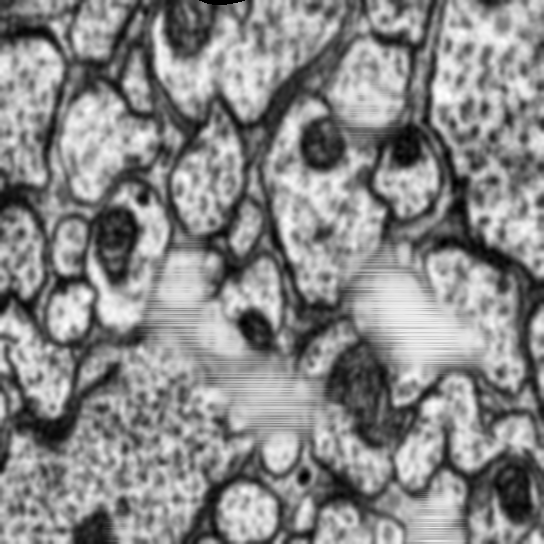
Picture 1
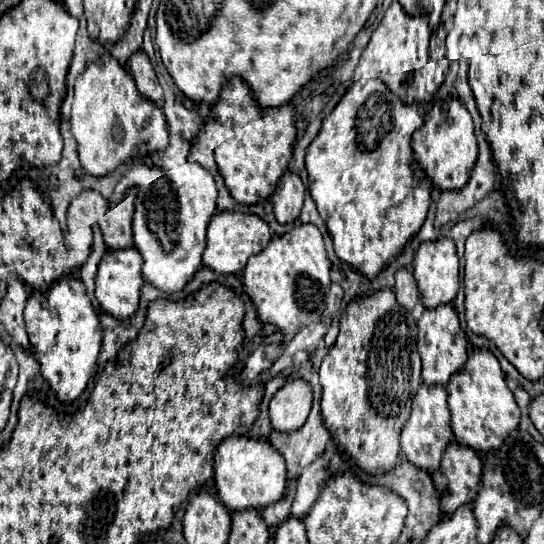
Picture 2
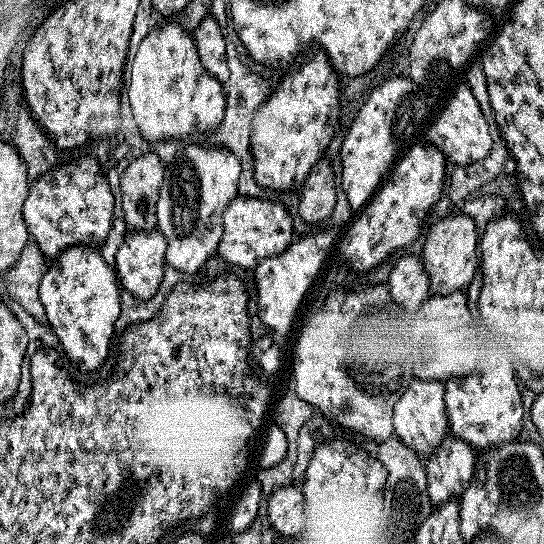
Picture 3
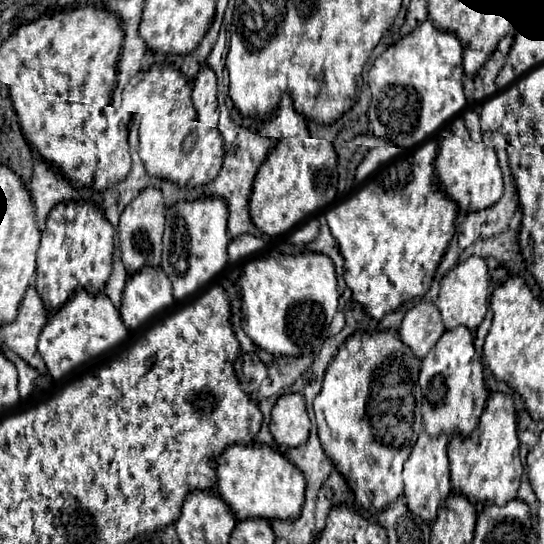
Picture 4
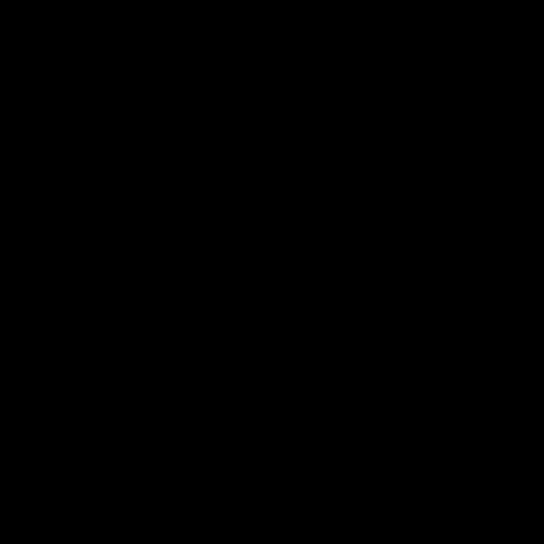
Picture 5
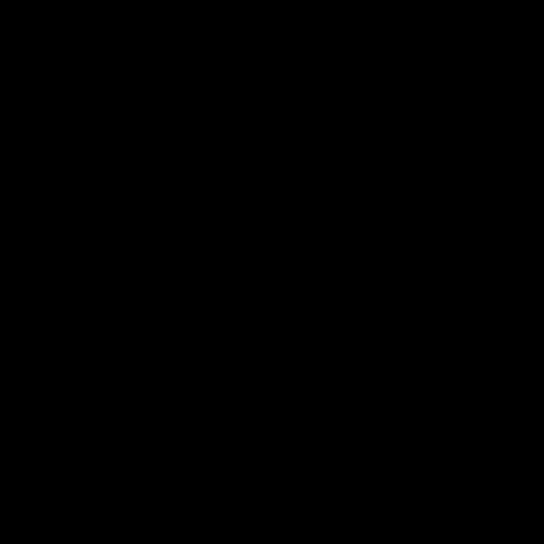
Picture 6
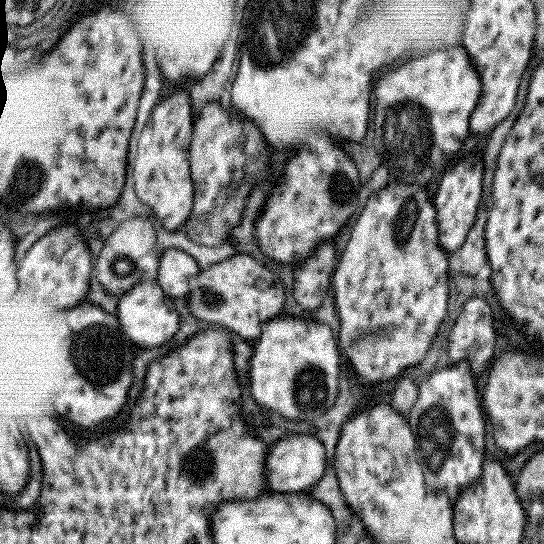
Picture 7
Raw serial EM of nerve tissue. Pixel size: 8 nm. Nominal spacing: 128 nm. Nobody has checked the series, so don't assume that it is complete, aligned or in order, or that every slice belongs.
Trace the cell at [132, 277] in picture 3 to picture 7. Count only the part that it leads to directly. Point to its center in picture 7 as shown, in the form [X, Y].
[150, 318]

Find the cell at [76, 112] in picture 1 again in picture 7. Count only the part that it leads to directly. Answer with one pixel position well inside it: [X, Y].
[160, 176]

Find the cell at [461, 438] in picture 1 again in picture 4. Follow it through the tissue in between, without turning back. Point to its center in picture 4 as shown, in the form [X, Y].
[487, 469]

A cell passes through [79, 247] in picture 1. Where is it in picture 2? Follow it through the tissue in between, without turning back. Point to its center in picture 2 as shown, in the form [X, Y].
[87, 215]

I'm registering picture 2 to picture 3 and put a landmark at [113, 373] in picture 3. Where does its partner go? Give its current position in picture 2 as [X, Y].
[99, 402]

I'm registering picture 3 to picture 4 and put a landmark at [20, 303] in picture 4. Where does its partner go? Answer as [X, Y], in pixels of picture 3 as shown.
[20, 261]

